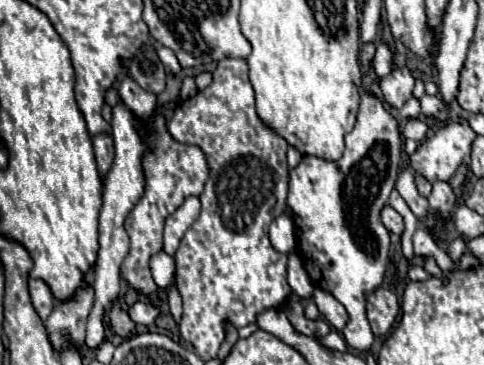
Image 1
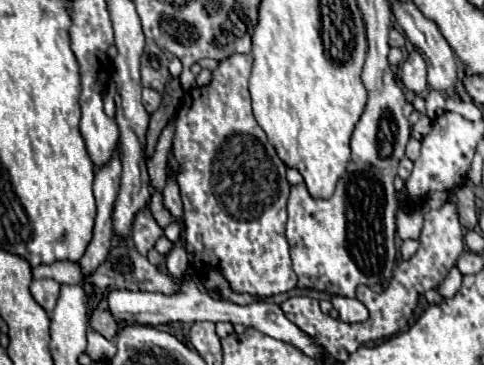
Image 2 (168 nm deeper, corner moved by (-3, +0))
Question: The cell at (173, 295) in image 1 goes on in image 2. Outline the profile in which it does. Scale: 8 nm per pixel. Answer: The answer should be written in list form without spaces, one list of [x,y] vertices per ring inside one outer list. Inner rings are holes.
[[[177,239],[173,243],[173,249],[167,255],[167,271],[171,277],[181,279],[181,275],[187,269],[187,251],[185,251],[185,243],[183,239]]]

